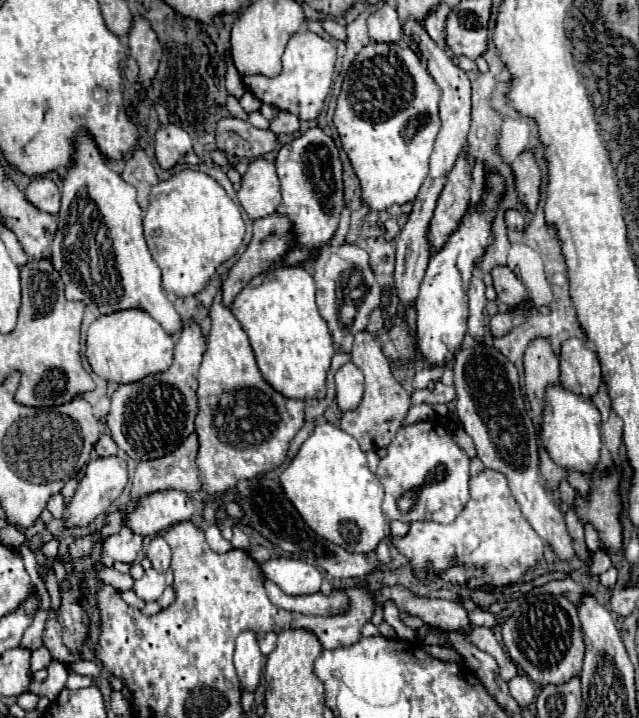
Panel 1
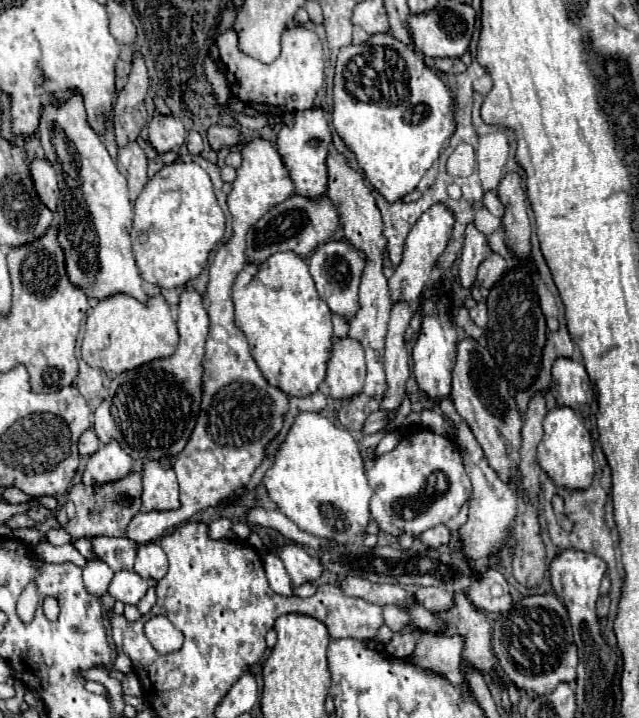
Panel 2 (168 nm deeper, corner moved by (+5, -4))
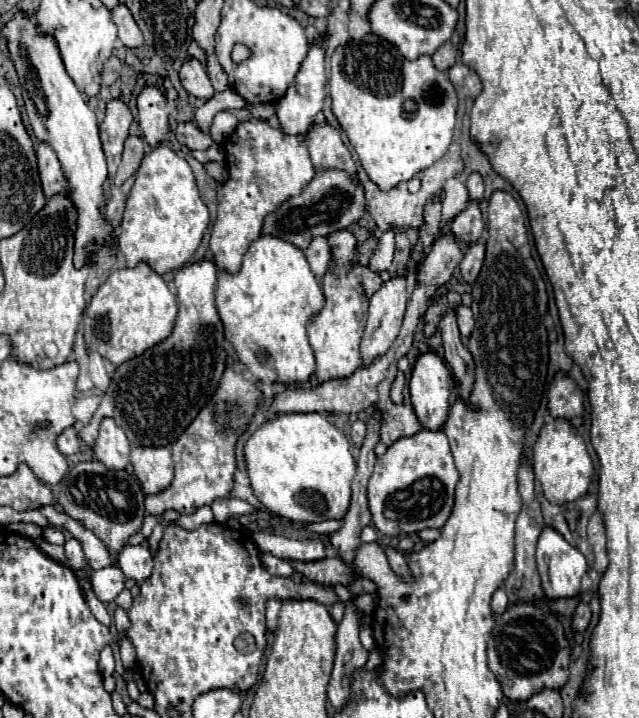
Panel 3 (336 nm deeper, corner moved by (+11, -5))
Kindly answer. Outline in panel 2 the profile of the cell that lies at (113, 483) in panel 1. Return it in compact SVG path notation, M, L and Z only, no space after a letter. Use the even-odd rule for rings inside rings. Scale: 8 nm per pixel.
M111 439L109 443L101 445L89 459L87 469L83 473L83 481L87 485L93 483L107 483L121 479L123 475L131 473L133 469L133 459L129 453L123 451L123 447Z

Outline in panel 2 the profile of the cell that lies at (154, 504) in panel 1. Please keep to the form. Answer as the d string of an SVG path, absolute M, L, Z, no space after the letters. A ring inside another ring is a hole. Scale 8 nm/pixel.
M153 459L141 467L143 475L143 511L175 509L179 507L179 485L173 467L165 467Z

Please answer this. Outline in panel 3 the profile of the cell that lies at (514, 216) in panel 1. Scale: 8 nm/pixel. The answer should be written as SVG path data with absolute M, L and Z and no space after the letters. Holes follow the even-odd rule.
M471 174L471 176L469 176L469 180L467 180L467 190L469 190L471 200L477 200L477 202L483 200L483 180L481 180L479 174Z

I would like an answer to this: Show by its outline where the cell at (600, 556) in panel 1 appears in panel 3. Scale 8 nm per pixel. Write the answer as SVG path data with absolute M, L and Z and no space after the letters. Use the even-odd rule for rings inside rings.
M543 528L539 542L537 542L537 568L541 574L541 586L543 592L549 600L557 600L557 598L577 598L581 592L581 580L587 574L589 566L585 556L575 550L571 544L567 544L563 540L563 536L559 532L555 532L553 528Z

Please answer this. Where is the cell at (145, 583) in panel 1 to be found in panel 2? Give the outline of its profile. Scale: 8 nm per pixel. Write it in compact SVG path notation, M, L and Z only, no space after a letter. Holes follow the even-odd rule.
M117 571L109 583L109 595L121 603L135 605L147 591L147 581L135 571Z

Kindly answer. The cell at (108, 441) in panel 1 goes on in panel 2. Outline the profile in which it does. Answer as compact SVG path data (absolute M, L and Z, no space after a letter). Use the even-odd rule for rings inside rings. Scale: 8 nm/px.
M93 429L85 431L85 433L79 437L77 447L79 447L79 455L93 455L93 453L97 451L99 439L97 439L97 435L93 433Z

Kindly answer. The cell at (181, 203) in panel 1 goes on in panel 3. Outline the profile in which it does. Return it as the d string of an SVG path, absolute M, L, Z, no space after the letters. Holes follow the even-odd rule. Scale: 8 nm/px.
M157 146L149 152L125 204L121 220L119 250L129 268L147 262L159 276L179 270L193 262L193 254L209 226L209 210L203 204L191 166L167 146Z

